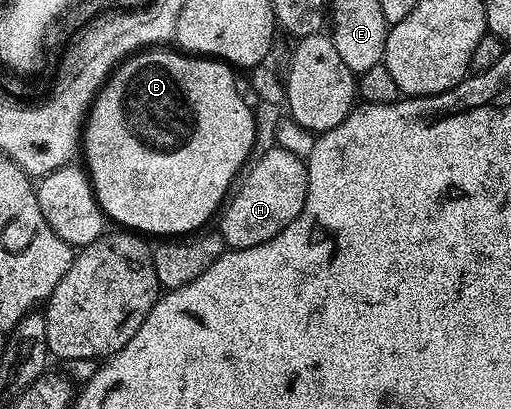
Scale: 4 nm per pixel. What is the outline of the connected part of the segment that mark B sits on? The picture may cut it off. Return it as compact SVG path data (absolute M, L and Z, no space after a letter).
M144 49L124 59L108 75L106 83L99 90L94 103L91 105L91 110L87 113L81 140L81 151L84 156L87 154L85 170L91 180L91 188L95 191L95 200L99 202L99 208L103 210L104 216L108 220L116 219L123 226L120 228L130 229L135 233L148 231L151 235L163 235L159 237L183 237L188 233L198 232L202 228L199 226L209 222L211 214L215 210L216 214L224 206L237 176L244 170L248 160L252 158L255 149L255 113L252 104L250 102L247 104L239 96L239 87L235 84L234 73L236 74L236 72L226 62L214 57L196 57L191 53L167 50L171 49Z

